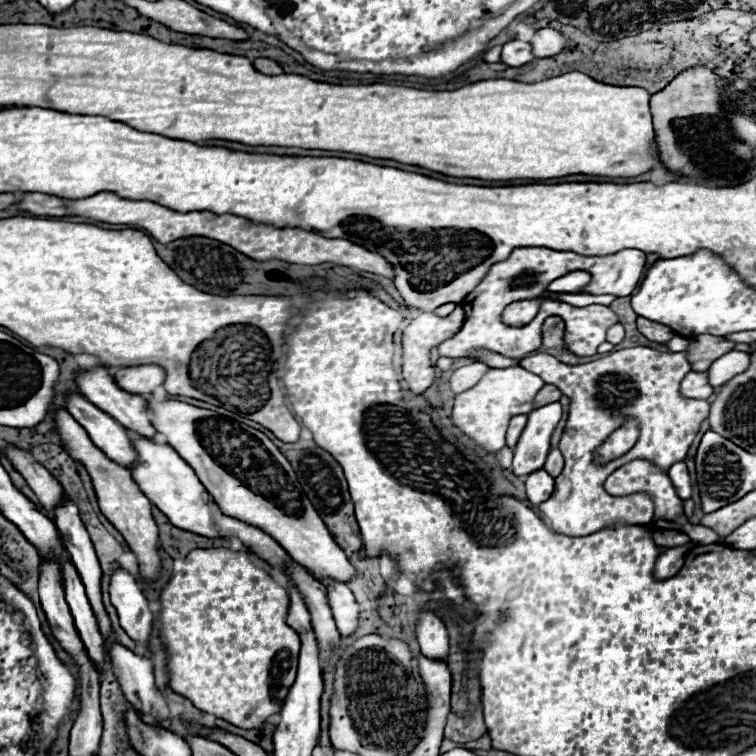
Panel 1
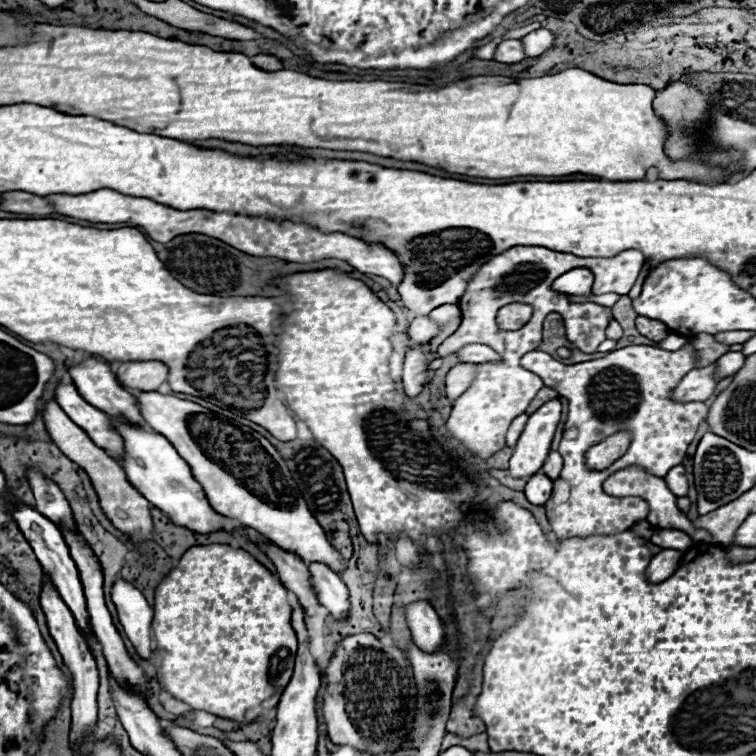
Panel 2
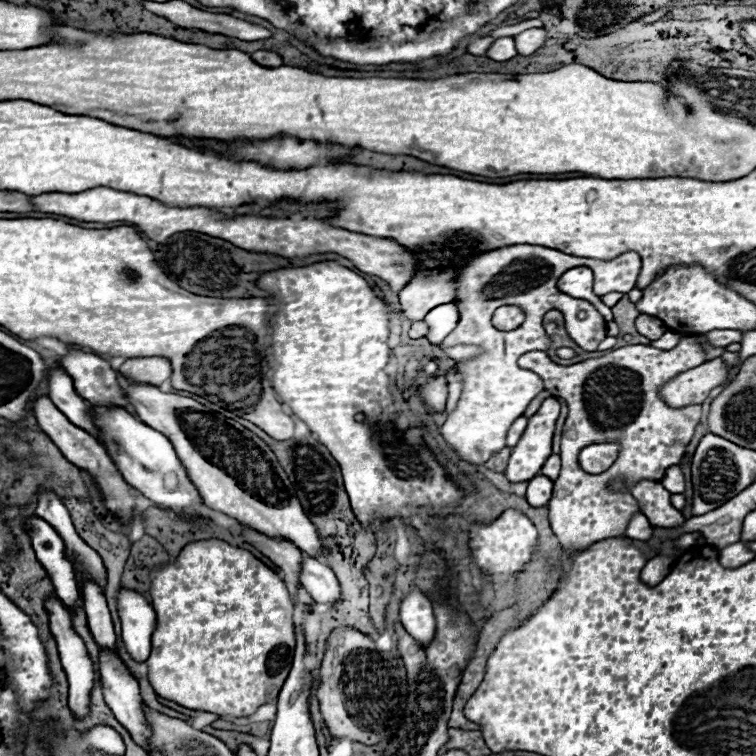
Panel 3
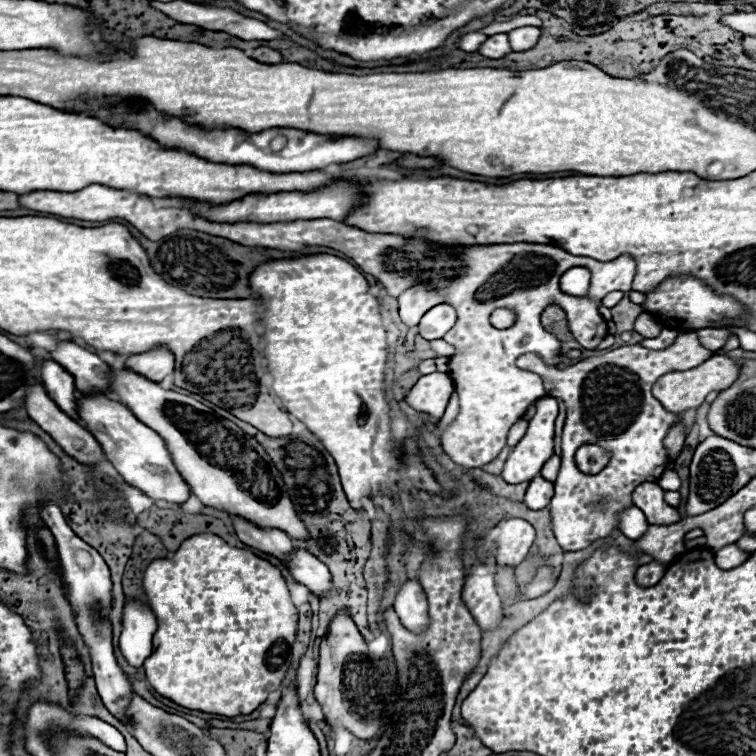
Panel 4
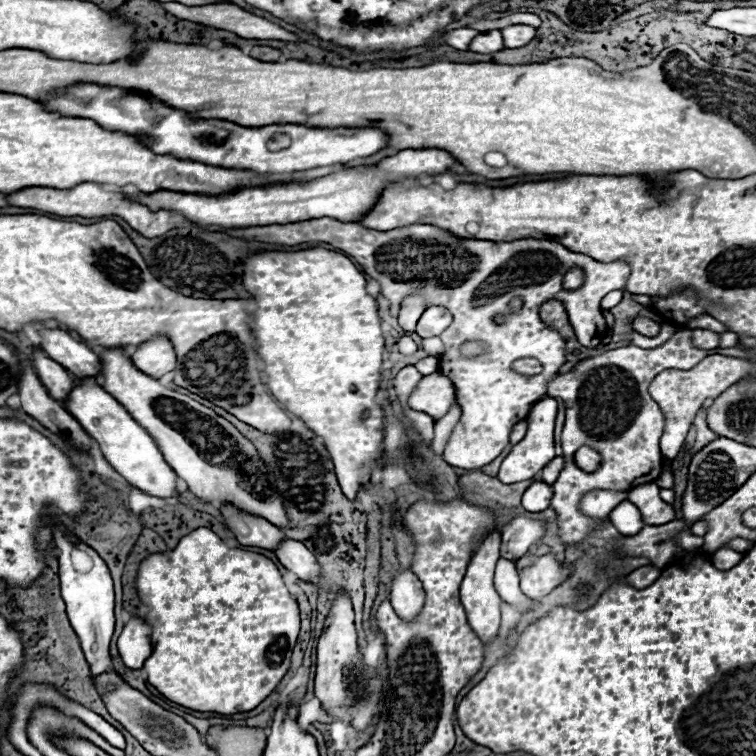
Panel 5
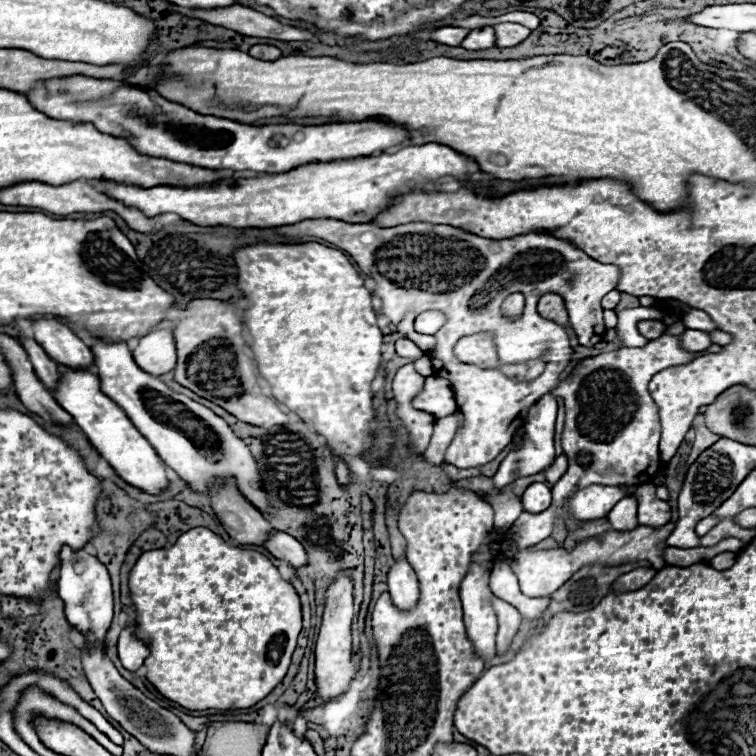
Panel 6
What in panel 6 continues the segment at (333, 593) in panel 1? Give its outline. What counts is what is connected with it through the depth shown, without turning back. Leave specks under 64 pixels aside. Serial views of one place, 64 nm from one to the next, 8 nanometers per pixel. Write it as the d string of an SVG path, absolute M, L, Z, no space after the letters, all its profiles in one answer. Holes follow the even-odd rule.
M274 532L272 540L268 540L268 542L264 544L264 548L266 548L270 554L274 554L276 558L288 562L288 564L290 564L292 568L296 568L296 570L308 566L308 554L306 554L304 546L302 546L296 538L292 538L290 534Z

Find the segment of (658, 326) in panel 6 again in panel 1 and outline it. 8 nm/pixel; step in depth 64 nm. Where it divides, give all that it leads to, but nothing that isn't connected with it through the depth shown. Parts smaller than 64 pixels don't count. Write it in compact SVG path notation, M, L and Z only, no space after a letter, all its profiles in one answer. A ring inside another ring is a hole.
M638 316L636 324L638 324L638 330L640 330L648 340L652 340L652 342L666 344L666 342L670 342L670 340L676 336L676 334L672 332L672 328L668 328L668 326L664 326L664 324L658 324L658 322L650 322L650 320L642 318L642 316Z

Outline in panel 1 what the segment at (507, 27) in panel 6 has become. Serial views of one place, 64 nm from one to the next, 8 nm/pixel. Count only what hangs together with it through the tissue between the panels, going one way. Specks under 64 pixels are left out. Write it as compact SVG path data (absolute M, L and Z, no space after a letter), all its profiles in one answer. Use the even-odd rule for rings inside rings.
M542 28L532 38L532 54L536 58L552 58L568 48L568 38L552 28Z

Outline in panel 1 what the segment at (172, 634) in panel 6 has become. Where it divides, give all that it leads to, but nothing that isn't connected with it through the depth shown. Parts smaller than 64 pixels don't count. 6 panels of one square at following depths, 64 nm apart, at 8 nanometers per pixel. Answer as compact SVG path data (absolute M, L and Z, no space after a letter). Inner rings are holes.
M198 548L192 550L186 556L186 564L182 572L176 572L170 582L164 586L160 594L160 618L158 618L158 628L160 636L164 640L166 652L168 652L168 670L170 670L170 688L176 694L182 694L184 698L192 700L196 708L204 710L206 714L214 714L222 720L228 720L234 726L252 730L260 728L272 714L278 714L282 710L284 698L288 696L288 690L292 688L292 682L296 680L296 670L298 670L298 652L300 652L300 638L298 634L286 624L286 614L288 614L288 592L280 584L276 584L262 568L254 566L252 560L248 558L246 552L232 552L226 548Z

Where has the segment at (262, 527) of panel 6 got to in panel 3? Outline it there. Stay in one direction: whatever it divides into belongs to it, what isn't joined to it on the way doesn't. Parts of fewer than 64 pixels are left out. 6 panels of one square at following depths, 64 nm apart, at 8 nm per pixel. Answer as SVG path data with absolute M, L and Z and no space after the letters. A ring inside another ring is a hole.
M244 528L244 538L258 548L264 556L268 556L280 570L280 578L294 590L300 590L300 566L302 566L302 552L296 550L290 542L278 540L278 538L268 538L252 528Z

